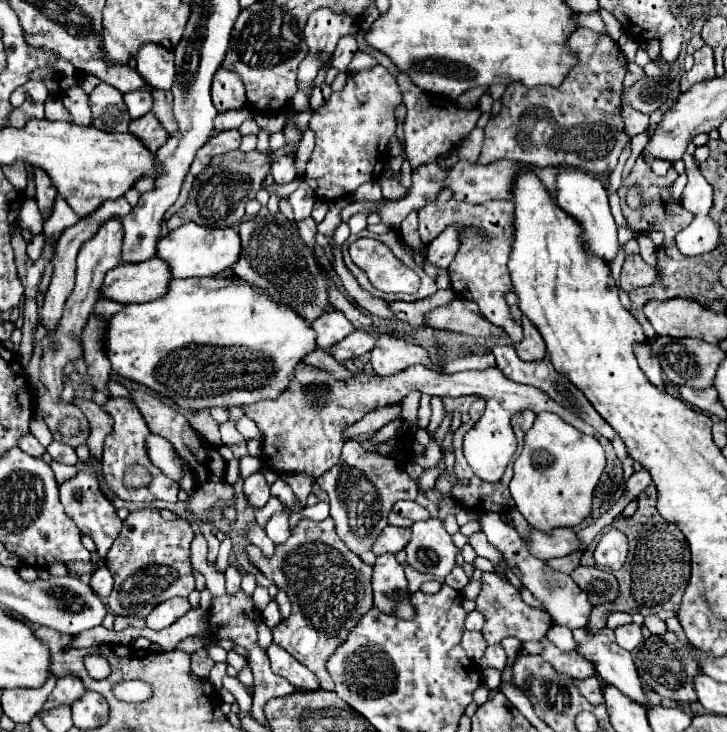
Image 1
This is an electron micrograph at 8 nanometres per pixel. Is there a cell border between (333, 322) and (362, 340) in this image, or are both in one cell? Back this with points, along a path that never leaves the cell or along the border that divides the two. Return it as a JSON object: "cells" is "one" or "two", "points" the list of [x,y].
{"cells":"two","points":[[328,351],[330,347],[337,345],[340,341],[342,341],[342,339],[344,339],[344,337],[347,337],[355,329]]}

